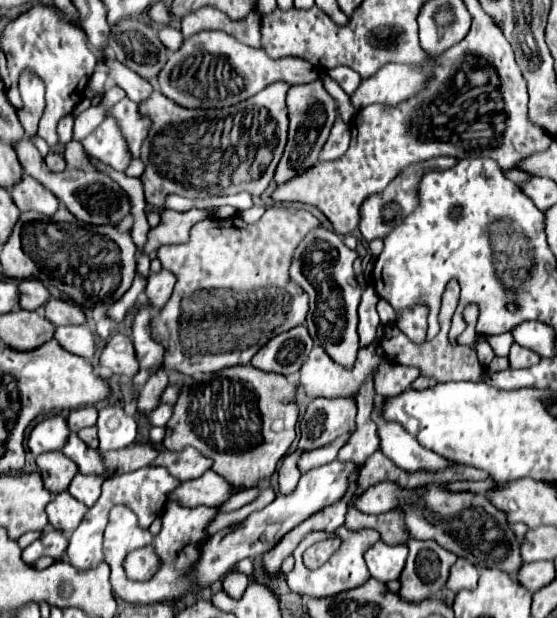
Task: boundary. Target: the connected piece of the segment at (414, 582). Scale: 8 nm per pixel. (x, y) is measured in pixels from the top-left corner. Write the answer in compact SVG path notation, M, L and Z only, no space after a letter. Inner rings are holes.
M410 540L408 548L410 554L400 576L400 596L410 602L436 596L444 588L450 566L458 560L458 556L430 540Z

